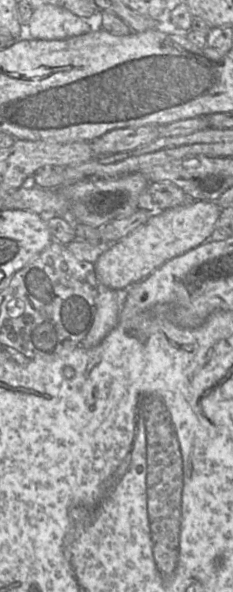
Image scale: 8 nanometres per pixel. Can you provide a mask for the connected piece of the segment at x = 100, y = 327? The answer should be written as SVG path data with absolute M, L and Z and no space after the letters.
M100 282L97 290L94 321L80 346L85 349L98 346L117 326L121 306L126 296L125 290L114 290Z

